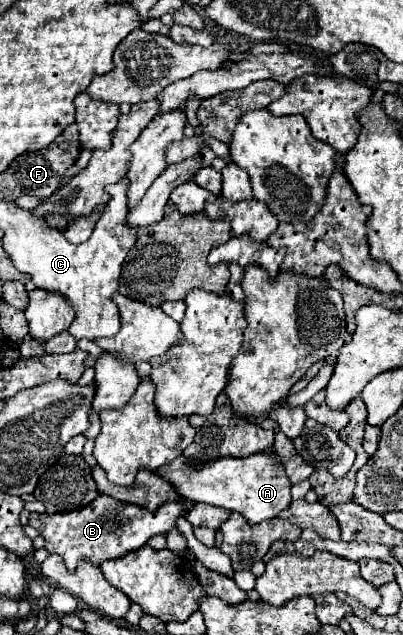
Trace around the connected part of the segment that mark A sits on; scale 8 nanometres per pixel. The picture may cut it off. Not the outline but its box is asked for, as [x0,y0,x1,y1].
[157,453,291,523]

